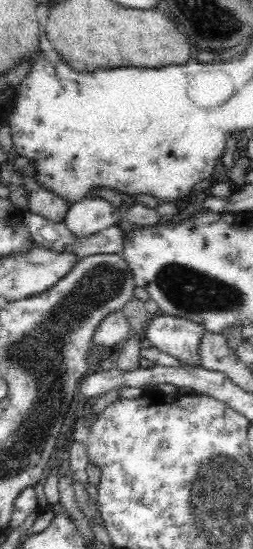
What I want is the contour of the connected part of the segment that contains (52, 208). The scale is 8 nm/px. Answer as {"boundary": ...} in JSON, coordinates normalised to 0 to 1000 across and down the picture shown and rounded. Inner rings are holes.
{"boundary":[[[130,322],[91,326],[79,333],[115,348],[115,375],[130,388],[209,404],[249,404],[277,377],[257,364],[237,364],[217,353],[158,342]]]}

